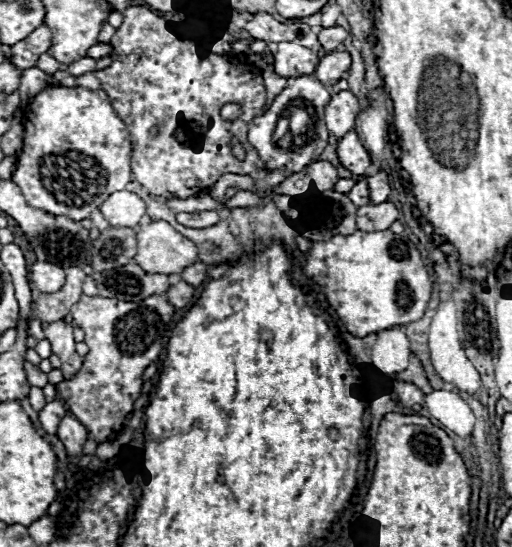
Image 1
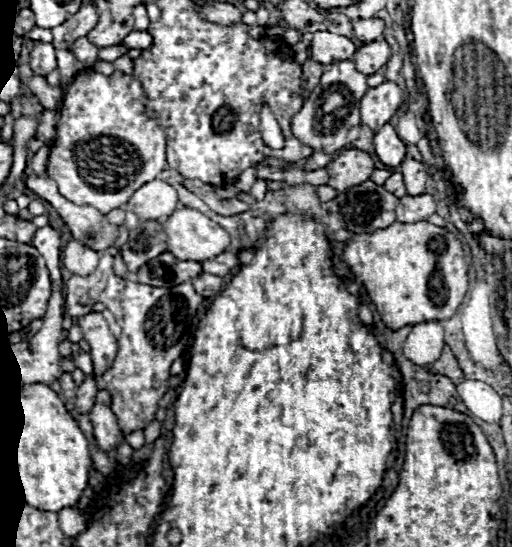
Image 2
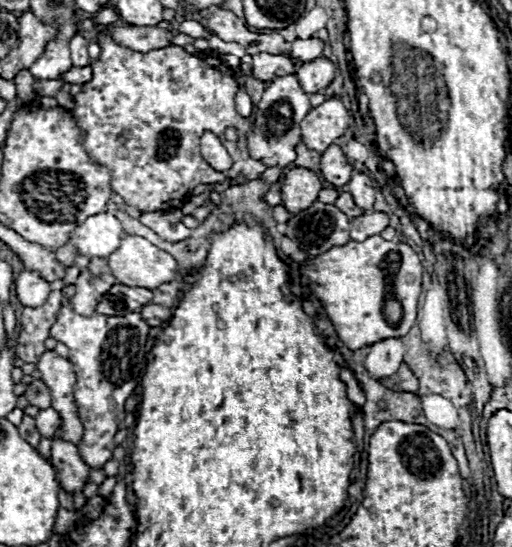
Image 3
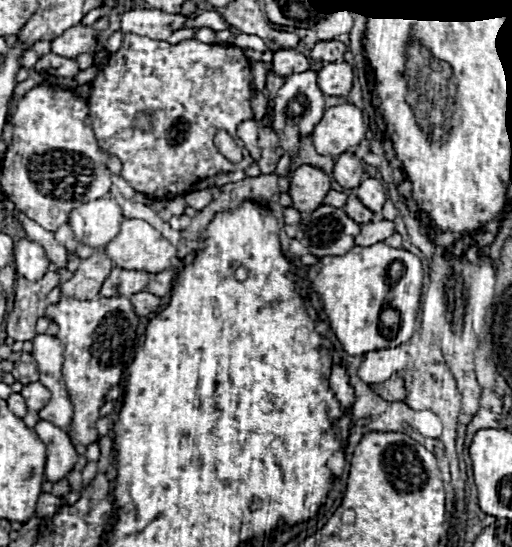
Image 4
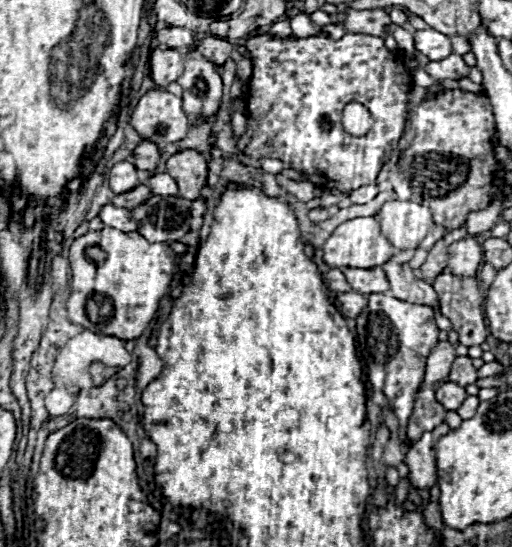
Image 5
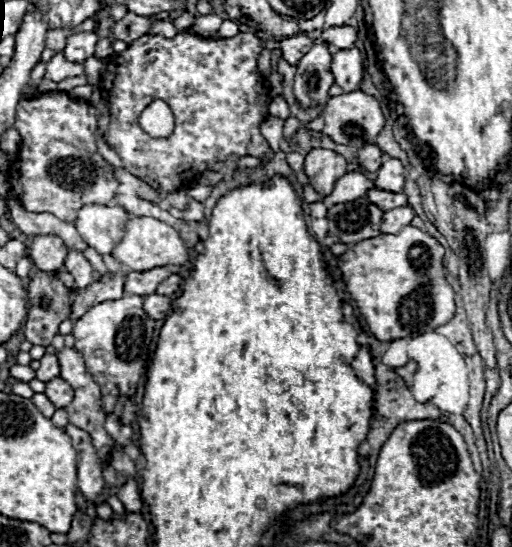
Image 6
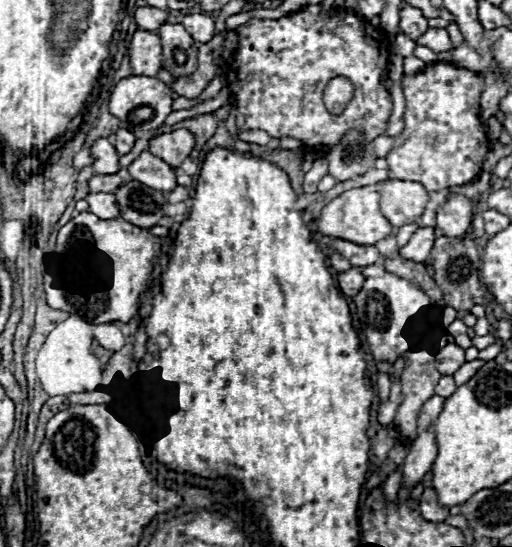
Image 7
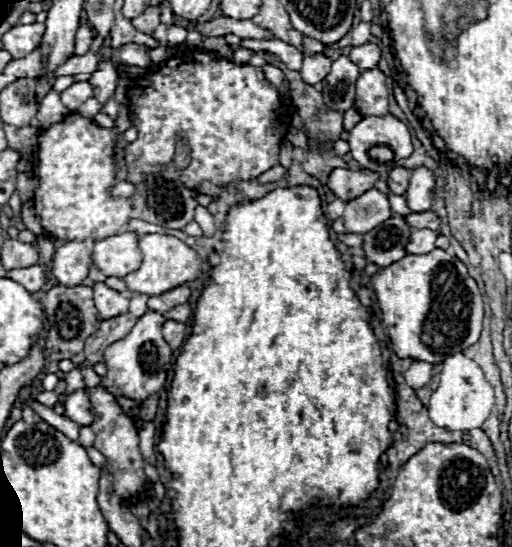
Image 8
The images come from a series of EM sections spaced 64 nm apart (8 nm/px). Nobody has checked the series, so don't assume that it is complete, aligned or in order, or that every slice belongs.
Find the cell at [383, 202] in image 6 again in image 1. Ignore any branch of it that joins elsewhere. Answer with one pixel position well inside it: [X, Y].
[359, 194]

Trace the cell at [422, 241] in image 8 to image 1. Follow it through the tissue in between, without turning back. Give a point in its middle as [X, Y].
[370, 218]

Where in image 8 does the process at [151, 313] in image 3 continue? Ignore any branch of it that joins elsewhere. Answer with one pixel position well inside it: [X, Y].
[175, 332]

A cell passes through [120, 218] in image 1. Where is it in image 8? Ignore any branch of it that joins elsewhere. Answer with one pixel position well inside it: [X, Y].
[118, 255]

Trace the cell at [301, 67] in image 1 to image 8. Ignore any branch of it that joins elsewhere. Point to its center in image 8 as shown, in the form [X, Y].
[315, 70]

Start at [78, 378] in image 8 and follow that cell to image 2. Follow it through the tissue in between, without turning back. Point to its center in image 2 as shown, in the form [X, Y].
[84, 361]

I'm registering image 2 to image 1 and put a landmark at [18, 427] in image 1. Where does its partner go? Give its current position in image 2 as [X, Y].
[48, 413]

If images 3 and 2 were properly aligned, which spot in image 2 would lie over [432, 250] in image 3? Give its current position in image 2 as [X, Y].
[483, 237]

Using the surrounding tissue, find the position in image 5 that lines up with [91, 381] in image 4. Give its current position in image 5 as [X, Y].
[397, 380]

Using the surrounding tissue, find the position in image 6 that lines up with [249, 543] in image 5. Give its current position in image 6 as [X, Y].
[262, 543]

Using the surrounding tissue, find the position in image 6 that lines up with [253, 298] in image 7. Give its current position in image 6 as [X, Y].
[252, 321]

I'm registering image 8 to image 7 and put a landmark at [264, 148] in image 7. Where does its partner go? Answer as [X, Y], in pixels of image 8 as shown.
[256, 192]

